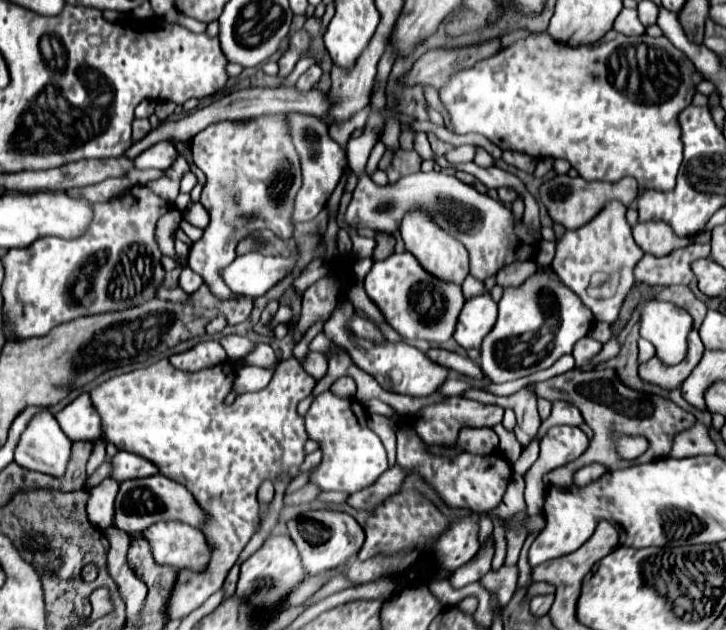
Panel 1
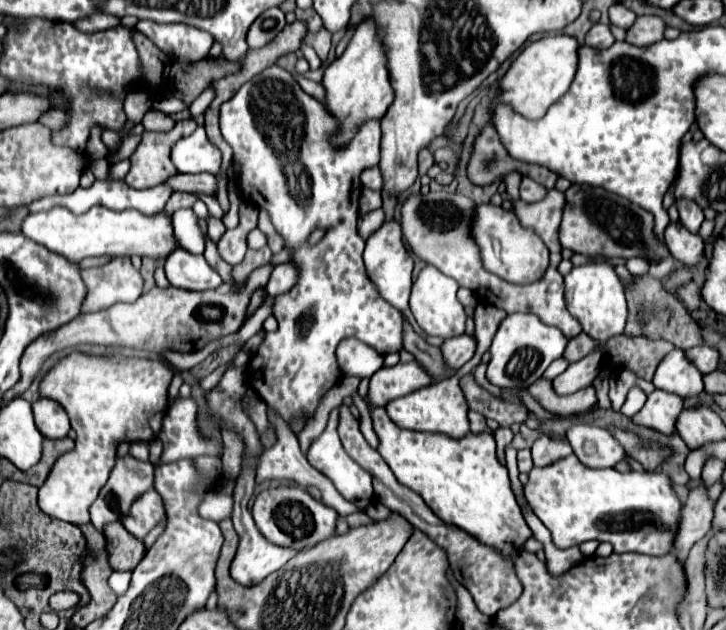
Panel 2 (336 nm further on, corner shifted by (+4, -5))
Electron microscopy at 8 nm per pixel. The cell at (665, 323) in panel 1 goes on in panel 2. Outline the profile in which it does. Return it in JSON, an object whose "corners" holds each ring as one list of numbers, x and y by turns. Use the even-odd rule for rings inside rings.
{"corners":[[673,347,673,351,669,351,659,363,653,377,653,385,661,387,663,391,675,391,685,399,701,393,703,375,689,361,687,353,681,347]]}

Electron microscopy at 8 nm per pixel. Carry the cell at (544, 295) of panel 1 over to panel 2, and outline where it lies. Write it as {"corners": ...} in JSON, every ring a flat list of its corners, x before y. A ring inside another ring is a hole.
{"corners":[[511,313,507,315,489,347,491,361,487,365,487,379,497,387,529,387,535,379,539,379,545,369,563,355,567,345,567,337,551,325,545,325,533,313]]}

